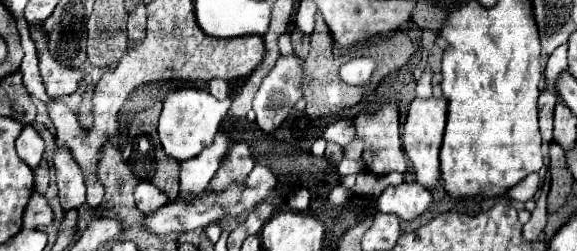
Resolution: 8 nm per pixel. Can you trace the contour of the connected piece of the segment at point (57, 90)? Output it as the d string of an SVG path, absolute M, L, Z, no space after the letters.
M31 27L31 37L39 51L39 71L43 77L43 85L47 89L49 97L63 97L77 91L79 83L83 81L83 71L77 69L65 69L61 67L47 49L47 37L43 33L43 27L35 29Z

